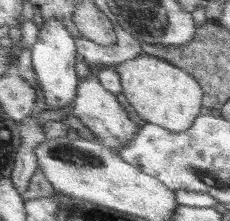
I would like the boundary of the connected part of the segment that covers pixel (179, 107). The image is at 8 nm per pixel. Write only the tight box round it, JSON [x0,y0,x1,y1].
[116,53,204,133]

